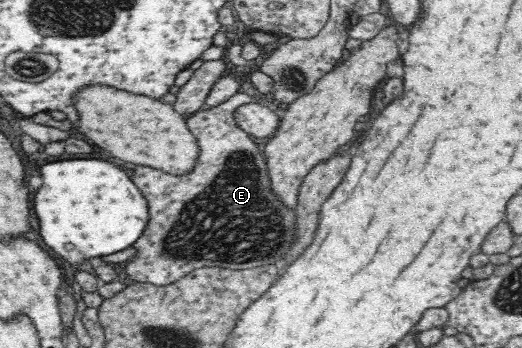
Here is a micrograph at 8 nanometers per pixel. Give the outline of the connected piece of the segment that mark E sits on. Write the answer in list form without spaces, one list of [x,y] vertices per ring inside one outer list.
[[[237,92],[231,96],[228,100],[217,105],[217,107],[208,107],[196,111],[197,113],[186,116],[186,124],[191,132],[191,135],[195,138],[196,145],[198,145],[198,154],[196,155],[193,167],[182,174],[171,174],[171,172],[165,172],[159,170],[159,168],[153,168],[141,164],[135,164],[135,167],[127,173],[131,175],[131,181],[141,189],[141,193],[145,195],[147,199],[147,205],[149,205],[149,221],[145,225],[145,231],[141,235],[141,239],[137,239],[131,247],[134,252],[133,257],[123,262],[123,273],[127,279],[135,282],[147,282],[153,286],[166,286],[173,283],[178,279],[181,279],[184,275],[190,273],[190,271],[203,268],[203,267],[221,267],[233,270],[239,270],[242,268],[252,268],[256,265],[269,265],[277,264],[284,253],[290,248],[291,242],[294,240],[294,221],[295,214],[293,209],[287,209],[279,200],[278,197],[270,190],[270,183],[268,182],[267,166],[265,161],[265,155],[259,153],[259,149],[255,146],[255,143],[247,136],[242,129],[239,129],[238,125],[233,122],[233,113],[236,107],[242,106],[244,103],[256,101],[257,97],[252,97],[244,92]]]

